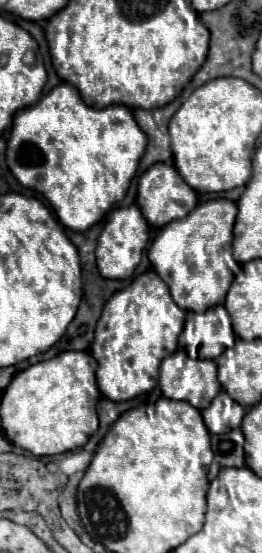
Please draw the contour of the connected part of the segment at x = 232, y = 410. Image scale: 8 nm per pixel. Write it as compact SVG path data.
M221 390L211 402L211 406L205 408L201 414L211 434L225 434L233 428L239 428L245 416L245 408L237 404L231 396L227 396L225 390Z

